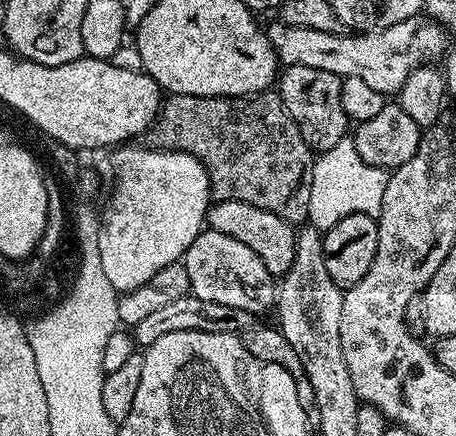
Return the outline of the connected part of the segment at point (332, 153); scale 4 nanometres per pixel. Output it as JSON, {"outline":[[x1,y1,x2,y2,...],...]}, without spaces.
{"outline":[[354,136,343,137,337,147,315,157,307,221,314,228,326,231,341,223,345,215,364,213,378,218,381,199,385,199,388,176,388,170,375,169,372,165,367,165,361,155,357,155]]}

